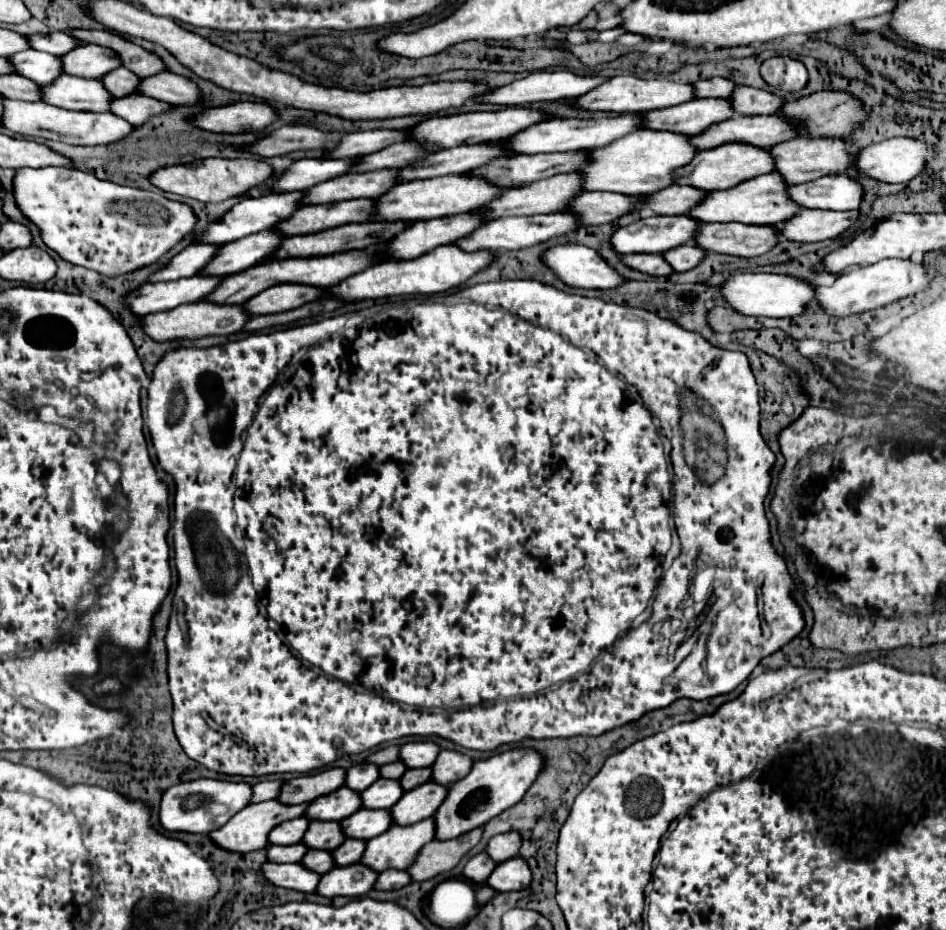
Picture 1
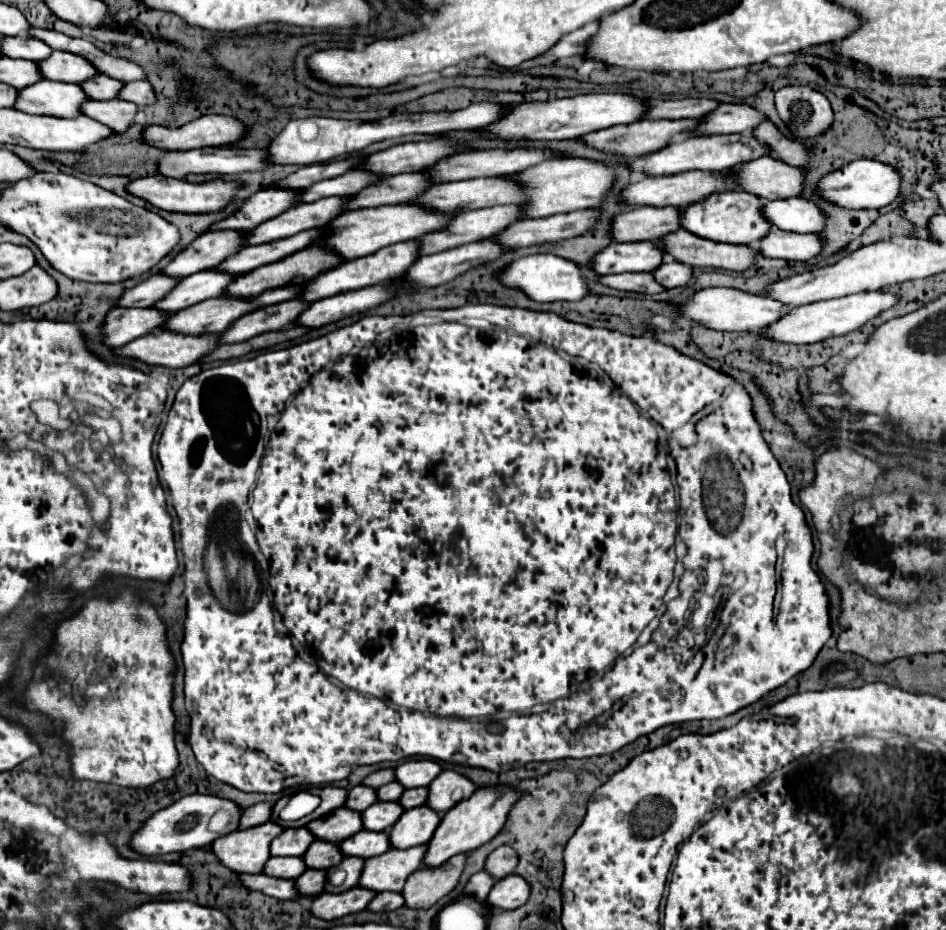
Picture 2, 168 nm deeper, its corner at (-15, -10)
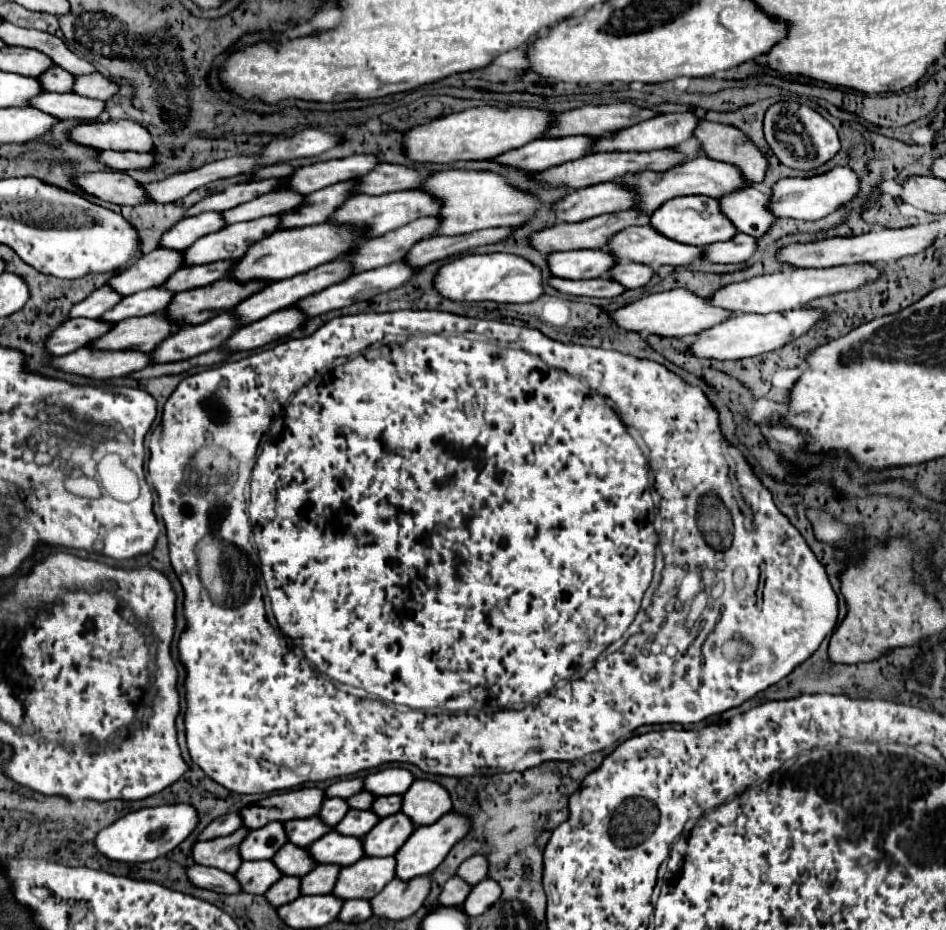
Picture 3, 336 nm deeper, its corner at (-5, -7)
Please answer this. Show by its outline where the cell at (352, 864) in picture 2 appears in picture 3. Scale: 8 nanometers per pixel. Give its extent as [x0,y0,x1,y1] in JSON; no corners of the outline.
[302,864,340,896]

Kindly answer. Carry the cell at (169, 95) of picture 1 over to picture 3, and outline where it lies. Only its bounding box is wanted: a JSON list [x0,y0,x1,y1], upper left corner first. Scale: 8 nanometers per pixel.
[74,74,118,100]

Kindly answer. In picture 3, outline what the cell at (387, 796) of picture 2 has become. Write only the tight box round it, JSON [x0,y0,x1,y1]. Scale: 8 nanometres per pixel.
[346,790,374,810]

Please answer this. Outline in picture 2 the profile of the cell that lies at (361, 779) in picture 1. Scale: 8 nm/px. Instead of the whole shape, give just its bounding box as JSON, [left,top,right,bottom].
[346,785,376,811]

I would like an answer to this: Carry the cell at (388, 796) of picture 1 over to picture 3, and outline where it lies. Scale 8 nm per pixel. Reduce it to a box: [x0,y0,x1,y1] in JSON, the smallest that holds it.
[334,810,380,838]

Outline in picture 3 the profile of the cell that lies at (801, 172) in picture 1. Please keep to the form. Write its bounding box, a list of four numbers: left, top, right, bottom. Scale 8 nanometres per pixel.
[616,156,744,214]

